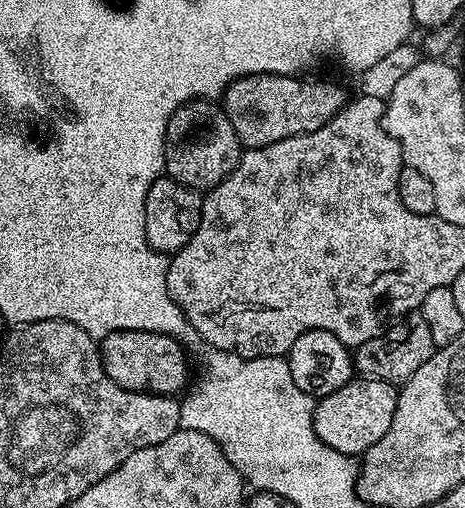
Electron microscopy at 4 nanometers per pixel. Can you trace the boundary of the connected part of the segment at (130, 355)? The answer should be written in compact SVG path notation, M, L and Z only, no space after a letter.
M119 330L99 339L98 345L106 376L110 376L114 384L127 390L173 396L179 395L185 389L183 386L188 382L189 355L184 347L170 336L145 330Z

